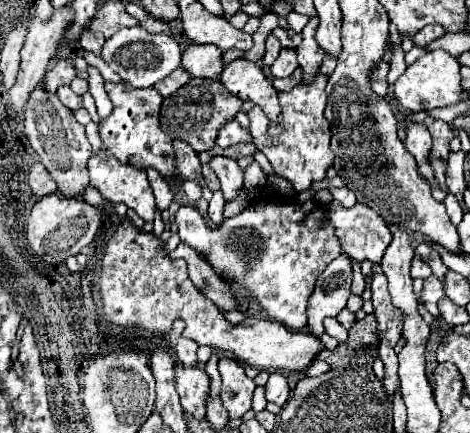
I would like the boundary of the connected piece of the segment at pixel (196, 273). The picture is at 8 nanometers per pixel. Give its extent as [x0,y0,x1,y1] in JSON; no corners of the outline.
[170,243,236,311]

